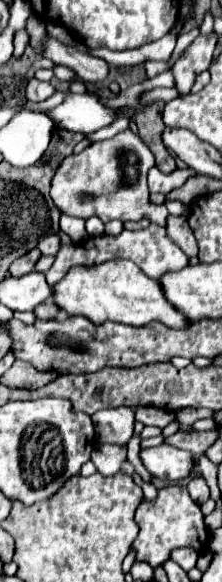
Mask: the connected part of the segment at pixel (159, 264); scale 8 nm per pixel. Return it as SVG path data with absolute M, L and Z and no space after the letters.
M150 223L146 229L122 231L116 237L112 237L112 235L96 235L96 237L88 237L86 241L76 243L76 245L74 243L60 245L58 253L54 255L54 265L46 271L46 281L50 285L54 285L74 265L96 265L96 263L104 263L104 261L110 261L110 259L130 259L130 261L134 261L142 269L142 273L146 273L152 279L160 279L164 273L178 271L178 269L182 269L182 267L188 265L188 257L166 235L166 227Z

